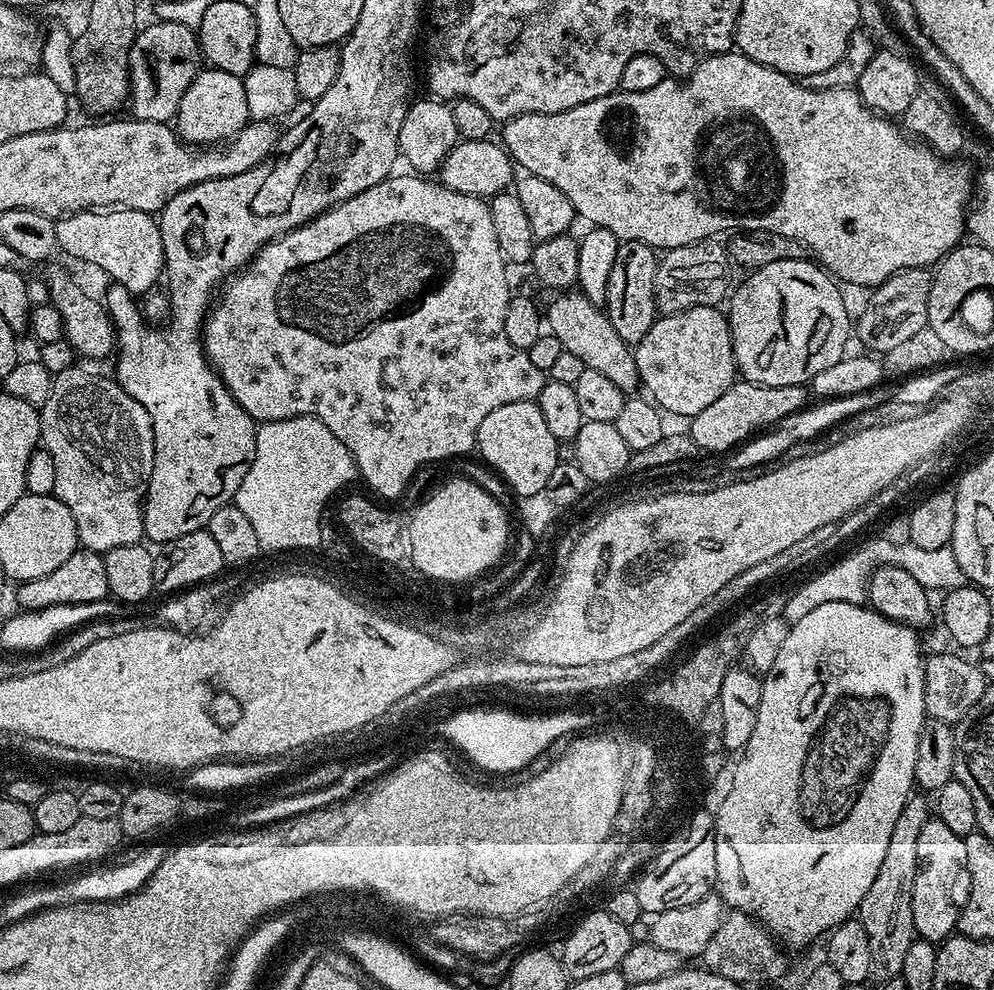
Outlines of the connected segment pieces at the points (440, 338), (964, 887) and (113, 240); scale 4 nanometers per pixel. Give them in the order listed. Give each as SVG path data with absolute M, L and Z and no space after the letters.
M393 174L387 180L378 182L378 186L370 186L370 190L362 190L362 194L354 194L354 198L334 206L329 212L323 212L321 216L315 216L309 224L303 224L302 227L296 228L284 236L276 237L271 244L264 245L260 253L256 255L255 260L247 268L231 277L223 285L222 293L224 292L224 297L221 300L219 297L218 303L209 311L208 319L202 329L204 351L208 353L208 359L211 360L213 368L222 378L224 385L230 390L230 394L234 394L234 398L238 402L238 406L242 406L242 410L250 413L252 419L257 422L285 420L295 416L317 416L328 427L330 434L334 434L334 438L338 438L338 442L342 442L342 446L346 446L346 450L350 450L352 461L356 463L357 472L362 474L365 485L377 497L383 498L388 502L400 498L396 496L402 495L407 490L408 483L412 480L412 475L423 464L432 464L435 460L448 460L451 456L464 456L468 451L471 453L476 447L478 426L482 426L482 421L486 419L486 414L490 414L493 410L498 410L498 406L506 406L510 402L535 400L546 382L545 372L538 370L538 366L534 366L534 362L530 362L527 351L516 348L514 342L510 342L510 338L506 338L506 306L510 299L507 272L509 269L506 267L504 255L498 250L498 238L494 235L494 218L490 218L488 204L481 197L462 194L458 190L450 190L445 184L441 184L435 179L425 178L420 174L407 175L399 176L399 174Z
M930 818L918 836L917 872L913 884L913 926L922 940L943 942L956 932L960 912L970 894L970 878L966 866L966 842L942 821Z
M114 208L111 210L89 210L86 212L75 212L69 216L59 217L55 221L56 226L56 246L57 249L62 253L65 252L68 256L73 256L76 260L81 260L84 264L93 264L96 268L101 268L106 275L109 276L109 281L115 282L123 286L127 292L131 292L133 297L144 298L153 291L152 288L156 283L161 283L162 273L165 271L164 267L164 247L162 246L162 234L160 233L160 222L159 219L151 212L143 212L142 210L130 210L129 208Z

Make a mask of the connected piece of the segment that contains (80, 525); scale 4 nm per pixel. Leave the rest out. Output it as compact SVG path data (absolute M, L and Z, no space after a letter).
M81 366L55 373L49 397L39 407L42 447L54 458L52 495L70 510L79 547L105 554L115 547L139 545L144 535L144 495L154 470L154 430L150 414L115 379L95 376Z

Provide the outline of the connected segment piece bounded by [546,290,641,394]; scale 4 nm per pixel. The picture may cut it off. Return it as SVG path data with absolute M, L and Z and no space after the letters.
M579 290L562 292L553 295L551 299L552 301L549 302L548 308L546 304L546 328L551 335L558 338L558 342L562 342L564 351L582 358L584 367L590 370L598 370L605 378L610 378L610 382L614 382L614 386L618 386L618 390L622 390L625 394L635 393L632 391L641 387L636 357L633 349L626 342L622 342L622 338L618 338L614 326L610 326L610 318L607 311L601 305L587 300L583 292Z

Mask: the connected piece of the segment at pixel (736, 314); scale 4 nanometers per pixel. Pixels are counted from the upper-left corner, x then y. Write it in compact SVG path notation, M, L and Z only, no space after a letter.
M811 259L787 260L786 262L770 262L770 266L762 266L749 271L748 276L740 284L740 289L733 291L730 296L732 305L726 308L728 326L732 329L732 345L734 346L734 358L736 359L737 373L749 384L761 384L762 386L794 386L795 384L807 385L814 378L814 374L819 374L821 370L827 370L834 366L846 354L844 348L850 340L850 316L848 320L848 308L844 305L844 296L839 292L837 281L829 273L820 267L819 263Z

